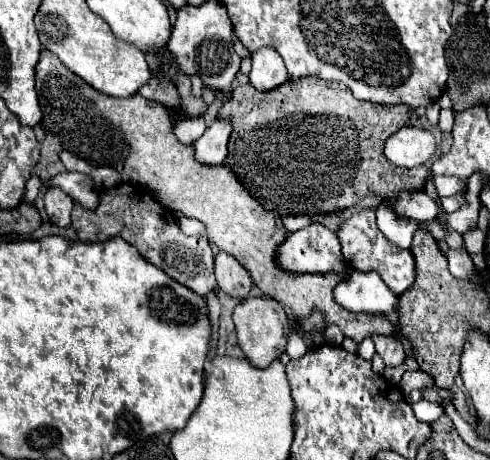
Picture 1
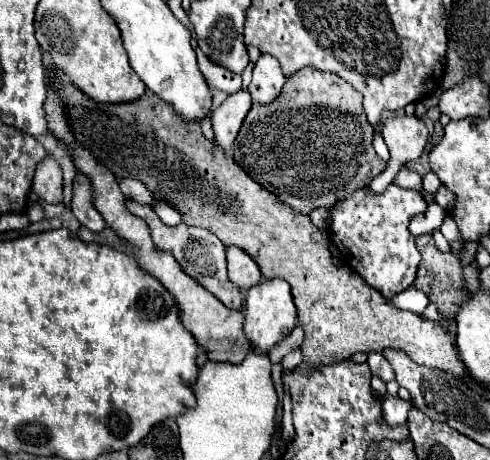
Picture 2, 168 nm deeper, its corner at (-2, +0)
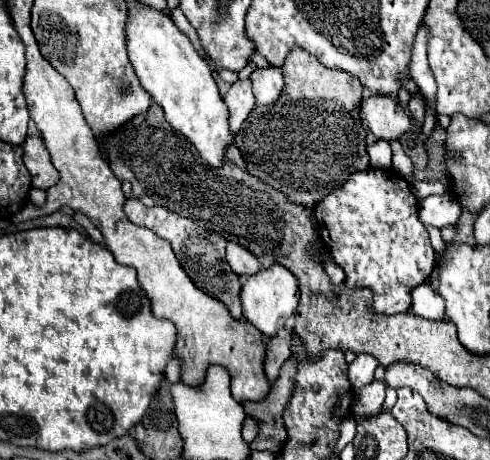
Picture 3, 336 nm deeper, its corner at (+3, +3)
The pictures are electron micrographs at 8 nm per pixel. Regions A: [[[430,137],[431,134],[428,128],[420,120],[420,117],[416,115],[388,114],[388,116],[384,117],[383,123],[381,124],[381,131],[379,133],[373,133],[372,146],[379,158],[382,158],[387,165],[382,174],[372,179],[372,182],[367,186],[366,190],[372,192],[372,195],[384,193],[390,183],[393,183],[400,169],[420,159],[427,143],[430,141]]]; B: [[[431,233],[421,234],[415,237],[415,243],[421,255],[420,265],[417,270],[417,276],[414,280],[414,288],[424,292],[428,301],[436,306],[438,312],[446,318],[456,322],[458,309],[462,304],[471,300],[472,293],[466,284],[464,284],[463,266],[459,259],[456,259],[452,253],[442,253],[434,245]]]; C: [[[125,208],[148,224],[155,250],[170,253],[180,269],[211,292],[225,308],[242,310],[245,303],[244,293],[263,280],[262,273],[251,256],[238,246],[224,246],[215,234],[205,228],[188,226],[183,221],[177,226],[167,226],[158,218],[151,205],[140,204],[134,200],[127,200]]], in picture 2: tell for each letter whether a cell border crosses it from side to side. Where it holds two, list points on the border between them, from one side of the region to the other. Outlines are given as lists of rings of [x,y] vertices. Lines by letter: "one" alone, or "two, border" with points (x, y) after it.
A: two, border (380, 131), (381, 137), (389, 151), (387, 163)
B: one
C: two, border (227, 246), (224, 251), (227, 278), (243, 294)

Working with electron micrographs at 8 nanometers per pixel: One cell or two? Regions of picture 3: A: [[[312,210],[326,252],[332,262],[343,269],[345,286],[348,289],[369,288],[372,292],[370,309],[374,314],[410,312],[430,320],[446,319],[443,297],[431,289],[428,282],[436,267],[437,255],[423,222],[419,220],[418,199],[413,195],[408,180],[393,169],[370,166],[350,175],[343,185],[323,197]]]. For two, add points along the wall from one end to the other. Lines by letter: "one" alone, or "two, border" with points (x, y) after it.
A: two, border (427, 282), (419, 284), (411, 292), (411, 302), (407, 309), (408, 311)

